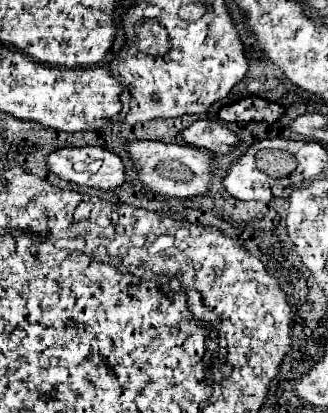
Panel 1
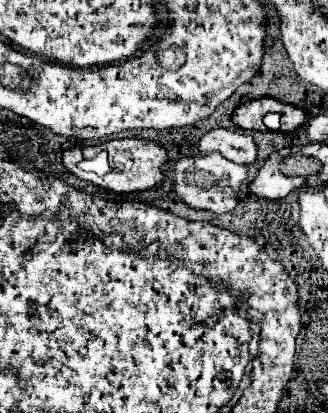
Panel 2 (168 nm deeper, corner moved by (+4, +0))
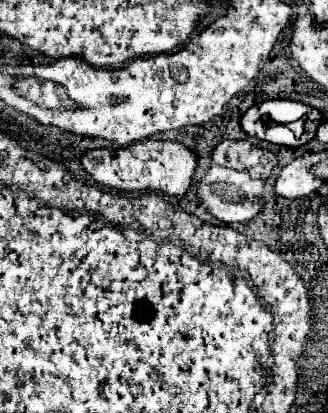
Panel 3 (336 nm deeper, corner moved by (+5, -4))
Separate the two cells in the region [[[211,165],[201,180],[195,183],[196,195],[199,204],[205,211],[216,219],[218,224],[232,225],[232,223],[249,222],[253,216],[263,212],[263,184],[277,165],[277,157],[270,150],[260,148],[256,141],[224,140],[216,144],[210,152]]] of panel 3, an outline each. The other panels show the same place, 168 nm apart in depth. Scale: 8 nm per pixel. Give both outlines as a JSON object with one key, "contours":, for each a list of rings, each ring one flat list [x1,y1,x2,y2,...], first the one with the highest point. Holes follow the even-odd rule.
{"contours":[[[224,140,210,152,211,163,232,170,248,172,251,178,265,181,277,165,277,157,270,150,260,148,256,141]],[[211,163,201,180,195,183,199,204,216,219,218,224,249,222,253,216,263,212,263,184,260,179,251,178,245,171,232,170]]]}

